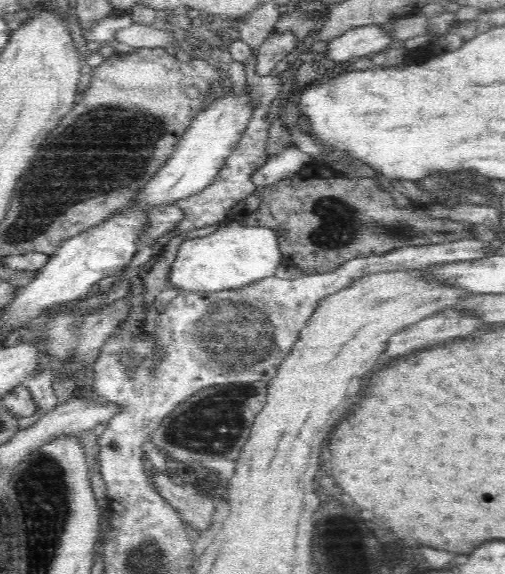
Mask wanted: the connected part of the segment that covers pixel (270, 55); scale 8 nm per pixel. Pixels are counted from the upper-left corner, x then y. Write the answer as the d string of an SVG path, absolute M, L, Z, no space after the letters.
M272 30L269 37L263 41L263 45L255 53L255 73L261 76L269 76L279 61L283 61L291 51L298 50L298 42L291 31L276 33Z

